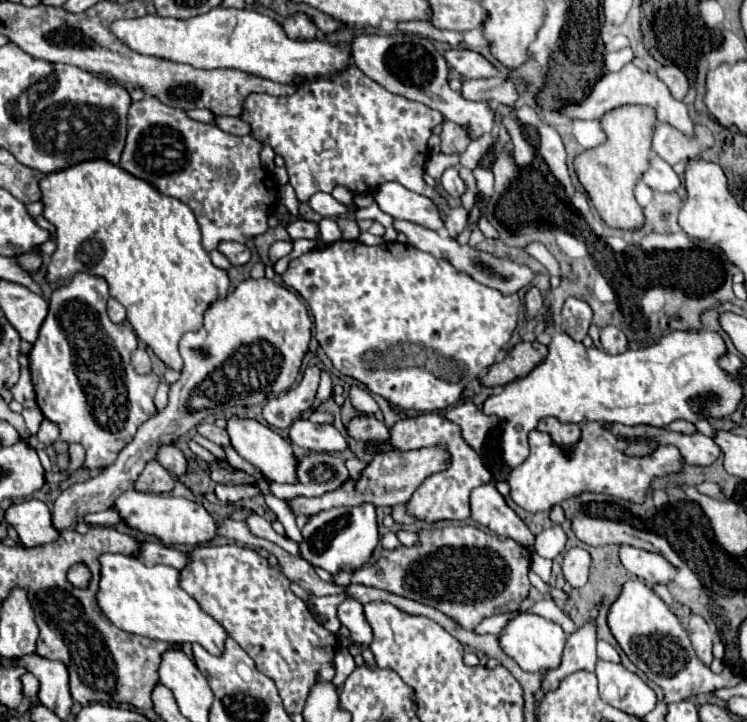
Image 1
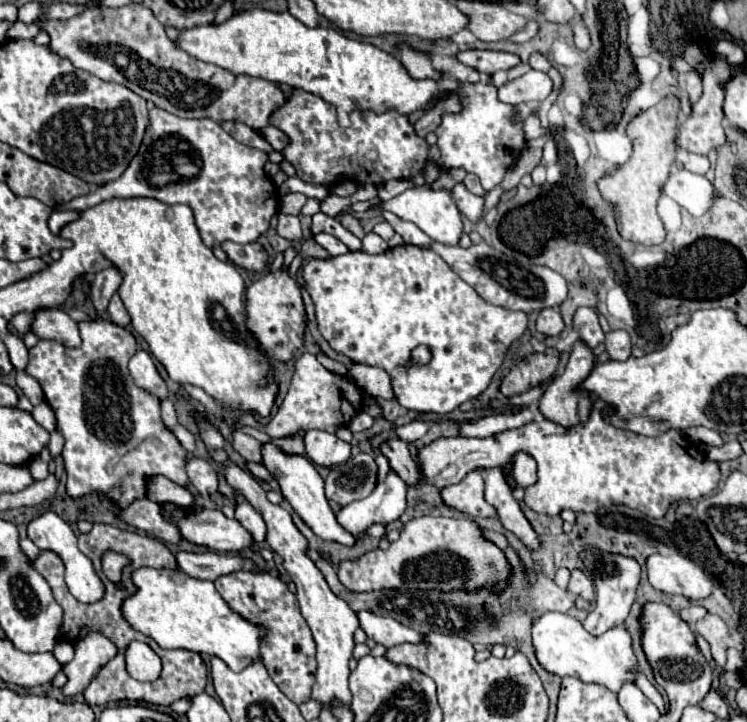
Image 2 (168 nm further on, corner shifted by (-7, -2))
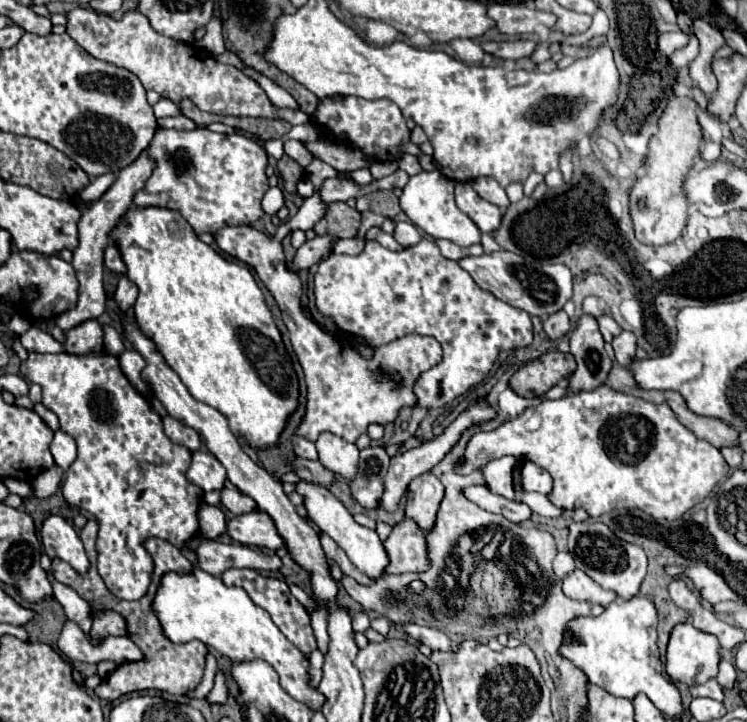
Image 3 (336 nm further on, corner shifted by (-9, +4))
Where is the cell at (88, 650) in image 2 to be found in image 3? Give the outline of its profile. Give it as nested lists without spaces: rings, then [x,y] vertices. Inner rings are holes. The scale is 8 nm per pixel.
[[[101,611],[97,613],[97,617],[93,619],[93,627],[91,627],[91,637],[93,641],[101,643],[105,641],[109,635],[125,635],[127,627],[123,617],[119,617],[119,613],[111,613],[111,611]]]

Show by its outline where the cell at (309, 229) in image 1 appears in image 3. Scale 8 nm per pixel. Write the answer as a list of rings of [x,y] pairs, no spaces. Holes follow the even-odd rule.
[[[353,237],[353,239],[339,239],[333,247],[335,253],[349,253],[349,255],[357,255],[361,253],[365,247],[365,241],[361,237]]]

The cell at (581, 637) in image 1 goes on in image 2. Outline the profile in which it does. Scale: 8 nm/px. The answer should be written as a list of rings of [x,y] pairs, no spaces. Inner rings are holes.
[[[587,547],[579,553],[579,559],[583,561],[583,571],[587,573],[587,577],[597,585],[597,601],[595,601],[595,609],[587,615],[587,619],[583,621],[583,627],[587,631],[591,631],[593,635],[601,635],[607,629],[623,623],[629,615],[629,609],[635,601],[635,591],[639,585],[639,577],[641,577],[641,567],[635,559],[629,559],[625,555],[613,555],[613,553],[605,553],[605,551],[597,551],[593,547]]]

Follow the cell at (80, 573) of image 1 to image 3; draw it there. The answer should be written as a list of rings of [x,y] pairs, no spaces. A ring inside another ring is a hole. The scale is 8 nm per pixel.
[[[49,515],[41,525],[41,543],[47,555],[67,561],[79,575],[85,575],[89,569],[89,559],[85,555],[83,543],[77,529],[59,515]]]

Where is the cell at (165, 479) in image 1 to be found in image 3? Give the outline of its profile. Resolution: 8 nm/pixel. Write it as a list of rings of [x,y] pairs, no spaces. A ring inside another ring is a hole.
[[[201,503],[197,519],[199,519],[199,531],[205,537],[219,537],[225,531],[225,515],[219,507]]]

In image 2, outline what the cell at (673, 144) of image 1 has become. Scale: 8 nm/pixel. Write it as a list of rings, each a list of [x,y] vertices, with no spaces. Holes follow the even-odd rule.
[[[715,59],[703,73],[703,97],[697,103],[693,103],[691,117],[679,125],[677,145],[681,149],[699,153],[699,155],[707,155],[711,149],[717,149],[719,145],[725,143],[725,131],[721,127],[721,121],[723,121],[723,99],[725,99],[723,87],[729,81],[729,75],[731,75],[731,65],[721,59]]]

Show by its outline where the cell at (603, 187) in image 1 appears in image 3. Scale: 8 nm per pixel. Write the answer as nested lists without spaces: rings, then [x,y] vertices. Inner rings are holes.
[[[671,97],[659,117],[659,129],[649,141],[647,173],[637,177],[629,191],[629,213],[635,229],[635,237],[645,245],[673,243],[687,221],[687,199],[681,189],[683,177],[693,165],[693,157],[699,155],[701,127],[695,115],[695,101],[689,97]]]

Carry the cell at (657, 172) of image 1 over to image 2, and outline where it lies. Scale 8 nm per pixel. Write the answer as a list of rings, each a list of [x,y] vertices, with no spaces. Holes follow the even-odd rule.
[[[687,169],[671,171],[663,193],[687,209],[693,217],[701,217],[715,199],[715,187],[705,175],[691,173]]]

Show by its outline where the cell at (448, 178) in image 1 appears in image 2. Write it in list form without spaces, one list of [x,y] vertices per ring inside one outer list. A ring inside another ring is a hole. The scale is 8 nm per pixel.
[[[457,183],[457,185],[451,189],[451,193],[453,193],[453,199],[455,199],[455,203],[457,203],[457,209],[461,211],[463,217],[467,217],[471,223],[483,221],[483,215],[485,215],[485,213],[483,213],[483,203],[485,203],[483,197],[477,197],[477,195],[469,193],[469,191],[463,187],[463,183]]]

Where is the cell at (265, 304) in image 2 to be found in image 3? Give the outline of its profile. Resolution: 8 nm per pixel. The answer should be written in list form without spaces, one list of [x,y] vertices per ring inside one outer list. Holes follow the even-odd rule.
[[[319,235],[315,239],[311,239],[311,241],[305,241],[297,249],[297,253],[295,253],[289,269],[295,271],[295,273],[299,273],[301,269],[319,263],[325,255],[329,255],[329,251],[331,251],[331,247],[333,247],[335,241],[337,239],[333,239],[333,237],[319,237]]]

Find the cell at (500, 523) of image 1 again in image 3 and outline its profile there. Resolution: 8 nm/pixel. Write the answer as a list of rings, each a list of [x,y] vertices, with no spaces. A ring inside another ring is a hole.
[[[501,457],[501,459],[489,461],[481,469],[489,491],[495,495],[501,495],[505,499],[511,499],[511,501],[515,501],[515,493],[513,493],[513,465],[515,465],[515,461],[517,461],[515,457]]]

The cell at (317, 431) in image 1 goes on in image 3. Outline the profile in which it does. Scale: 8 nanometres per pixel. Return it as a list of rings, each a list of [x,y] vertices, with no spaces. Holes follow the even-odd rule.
[[[323,431],[317,441],[317,453],[319,461],[333,473],[341,473],[345,479],[355,477],[357,469],[357,459],[359,459],[359,449],[357,445],[343,441],[341,437],[335,437],[333,433]]]

